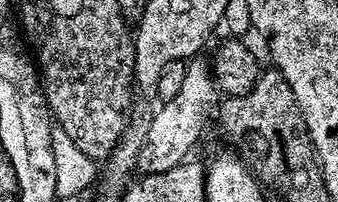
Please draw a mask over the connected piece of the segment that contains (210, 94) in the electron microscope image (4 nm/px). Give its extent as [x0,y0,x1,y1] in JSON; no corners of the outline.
[136,55,219,174]

